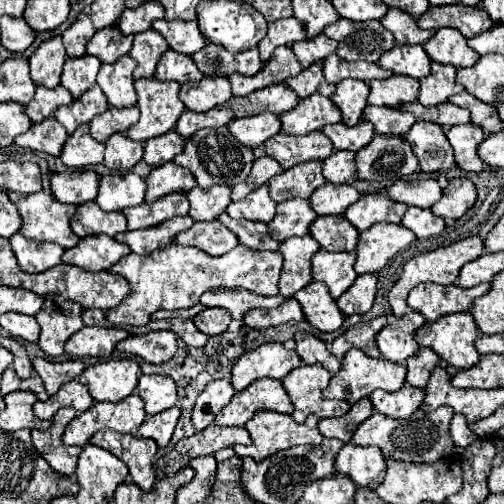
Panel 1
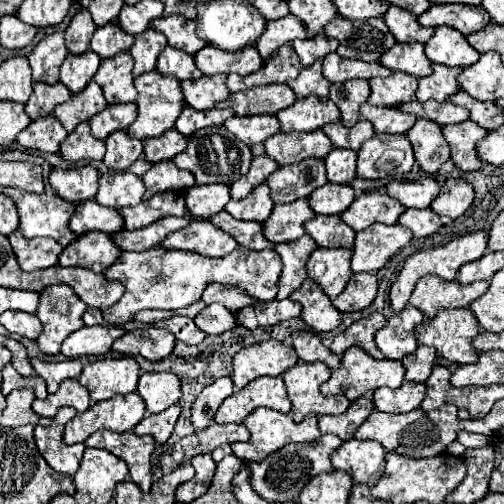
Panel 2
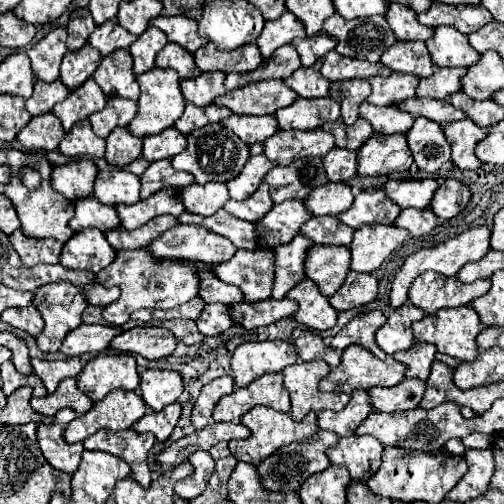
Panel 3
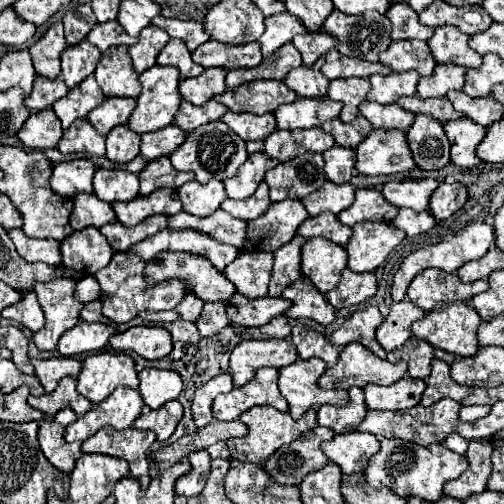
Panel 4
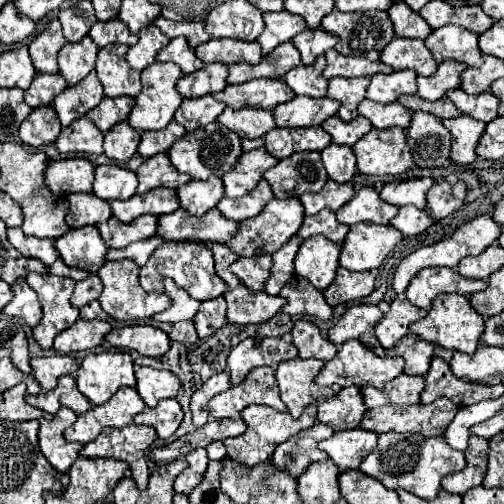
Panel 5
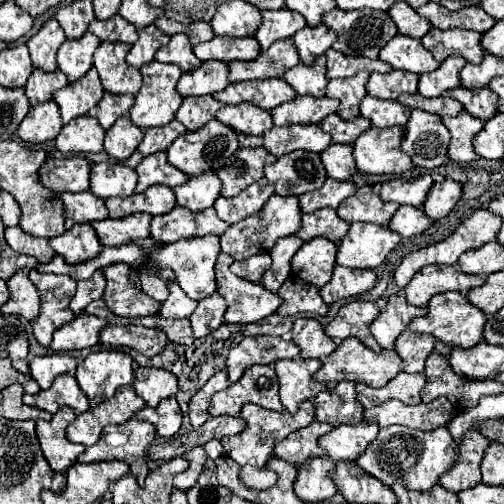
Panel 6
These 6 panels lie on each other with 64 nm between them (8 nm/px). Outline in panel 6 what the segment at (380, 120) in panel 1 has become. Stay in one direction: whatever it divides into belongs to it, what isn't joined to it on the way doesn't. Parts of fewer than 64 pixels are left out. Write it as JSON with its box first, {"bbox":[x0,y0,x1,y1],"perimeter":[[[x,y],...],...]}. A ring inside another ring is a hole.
{"bbox":[360,96,410,128],"perimeter":[[[366,96],[360,104],[360,114],[376,128],[390,128],[390,126],[404,126],[410,118],[410,108],[400,104],[398,100],[382,100],[376,96]]]}

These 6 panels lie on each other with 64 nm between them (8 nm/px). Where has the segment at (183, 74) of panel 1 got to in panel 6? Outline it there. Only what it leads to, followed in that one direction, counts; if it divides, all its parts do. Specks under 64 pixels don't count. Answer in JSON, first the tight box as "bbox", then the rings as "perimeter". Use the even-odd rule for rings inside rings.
{"bbox":[154,34,202,72],"perimeter":[[[174,34],[174,36],[170,38],[170,42],[156,52],[154,58],[156,58],[158,62],[178,64],[182,72],[196,70],[196,68],[200,68],[200,64],[202,64],[202,62],[194,56],[192,44],[190,44],[190,40],[188,40],[186,34]]]}

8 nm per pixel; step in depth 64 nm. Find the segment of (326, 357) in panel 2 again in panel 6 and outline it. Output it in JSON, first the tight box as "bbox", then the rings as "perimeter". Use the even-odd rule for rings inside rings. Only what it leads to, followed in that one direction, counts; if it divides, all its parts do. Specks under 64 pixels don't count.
{"bbox":[292,318,336,360],"perimeter":[[[298,318],[292,326],[292,340],[300,348],[302,358],[324,360],[336,348],[334,340],[326,336],[322,324],[316,318]]]}

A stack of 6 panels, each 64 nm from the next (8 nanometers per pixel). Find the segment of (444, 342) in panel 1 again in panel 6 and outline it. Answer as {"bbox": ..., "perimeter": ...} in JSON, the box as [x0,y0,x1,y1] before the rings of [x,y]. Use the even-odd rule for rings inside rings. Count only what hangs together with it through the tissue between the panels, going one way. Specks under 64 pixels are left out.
{"bbox":[410,292,486,348],"perimeter":[[[442,292],[430,298],[426,316],[414,318],[410,322],[410,330],[418,334],[432,334],[436,340],[442,340],[452,346],[472,348],[482,340],[484,324],[486,324],[486,314],[478,306],[472,306],[462,292]]]}

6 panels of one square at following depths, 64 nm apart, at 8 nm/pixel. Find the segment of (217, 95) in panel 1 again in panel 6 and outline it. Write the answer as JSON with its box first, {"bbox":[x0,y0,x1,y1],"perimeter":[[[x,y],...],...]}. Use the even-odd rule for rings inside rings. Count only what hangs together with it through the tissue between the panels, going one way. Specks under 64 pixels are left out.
{"bbox":[178,60,228,96],"perimeter":[[[222,60],[202,62],[198,70],[180,76],[178,92],[182,96],[204,96],[222,90],[228,84],[228,64]]]}

